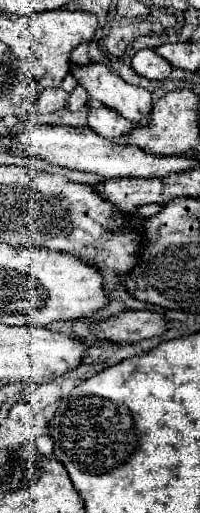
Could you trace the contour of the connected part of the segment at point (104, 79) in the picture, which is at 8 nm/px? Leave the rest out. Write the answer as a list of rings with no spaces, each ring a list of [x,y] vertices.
[[[102,64],[72,66],[72,76],[102,106],[112,108],[138,126],[148,126],[152,110],[152,96],[148,90],[126,84],[120,76],[116,76]]]

